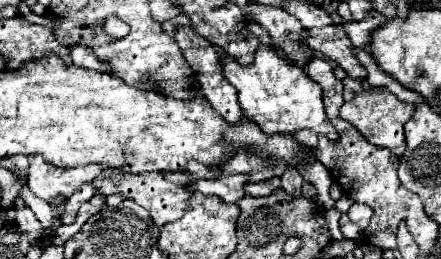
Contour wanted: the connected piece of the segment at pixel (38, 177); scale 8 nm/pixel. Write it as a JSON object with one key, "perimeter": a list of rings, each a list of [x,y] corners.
{"perimeter":[[[35,155],[31,157],[31,167],[29,167],[29,189],[45,201],[51,201],[59,195],[71,197],[83,183],[91,183],[99,173],[101,173],[99,165],[59,169],[51,167],[51,163]]]}

